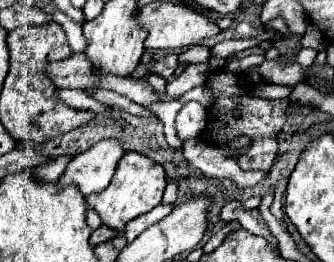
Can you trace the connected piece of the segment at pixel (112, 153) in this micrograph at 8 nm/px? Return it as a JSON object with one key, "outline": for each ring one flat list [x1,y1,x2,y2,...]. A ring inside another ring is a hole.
{"outline":[[101,139,85,153,73,157,65,173,61,175,61,181,65,181,65,185,75,183,85,197,89,193,97,193,99,189,105,189,113,179,117,161,121,161,123,153,125,151,121,147,121,141]]}

